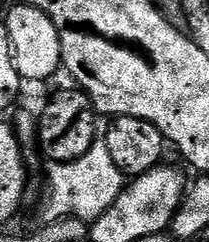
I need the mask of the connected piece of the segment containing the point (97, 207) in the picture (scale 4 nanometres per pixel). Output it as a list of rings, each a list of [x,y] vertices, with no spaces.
[[[99,136],[80,160],[50,162],[48,168],[46,186],[50,191],[46,194],[46,207],[42,210],[43,223],[63,218],[76,218],[82,224],[95,222],[108,212],[108,208],[112,208],[112,204],[116,204],[124,189],[124,175],[108,153],[108,140],[104,136]]]

